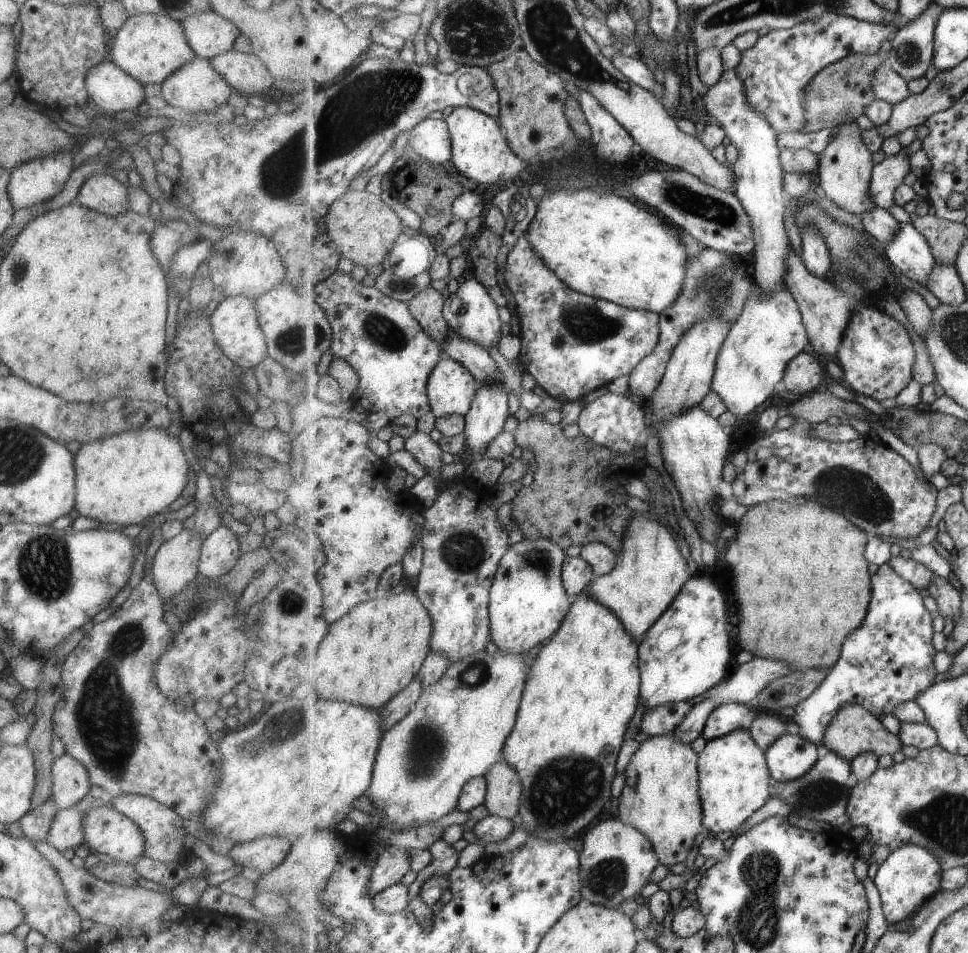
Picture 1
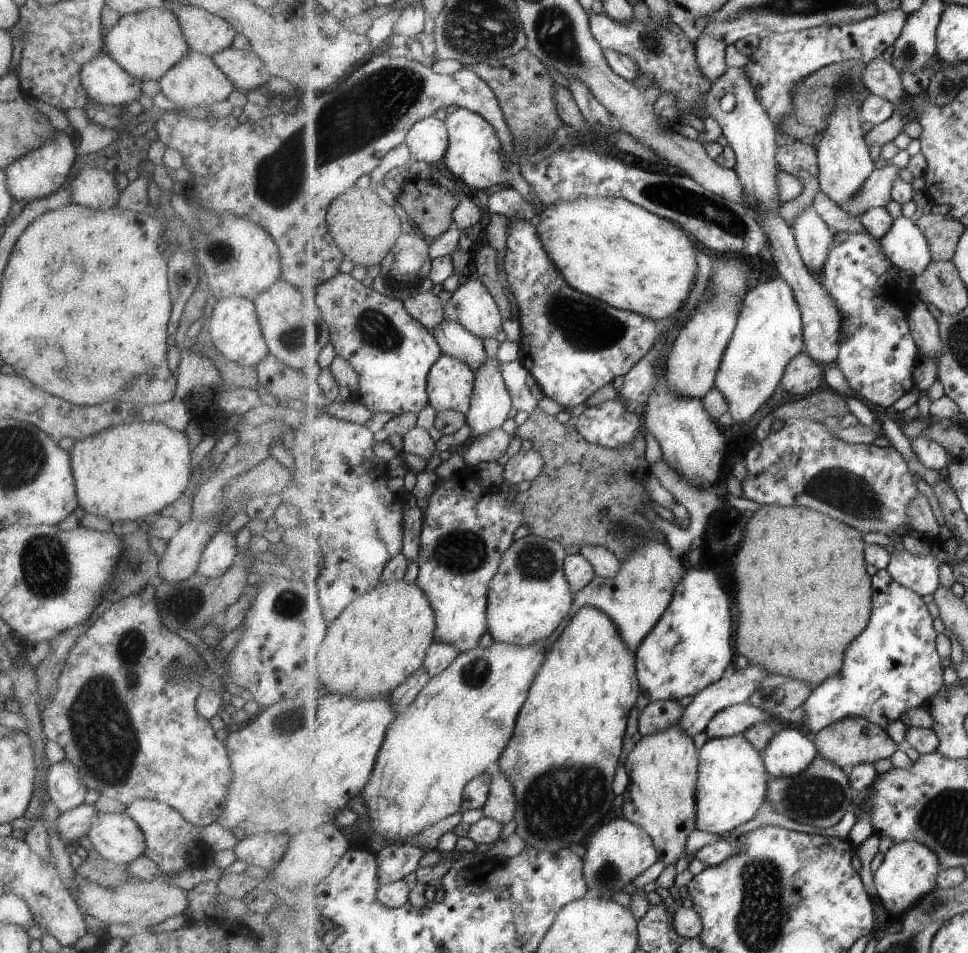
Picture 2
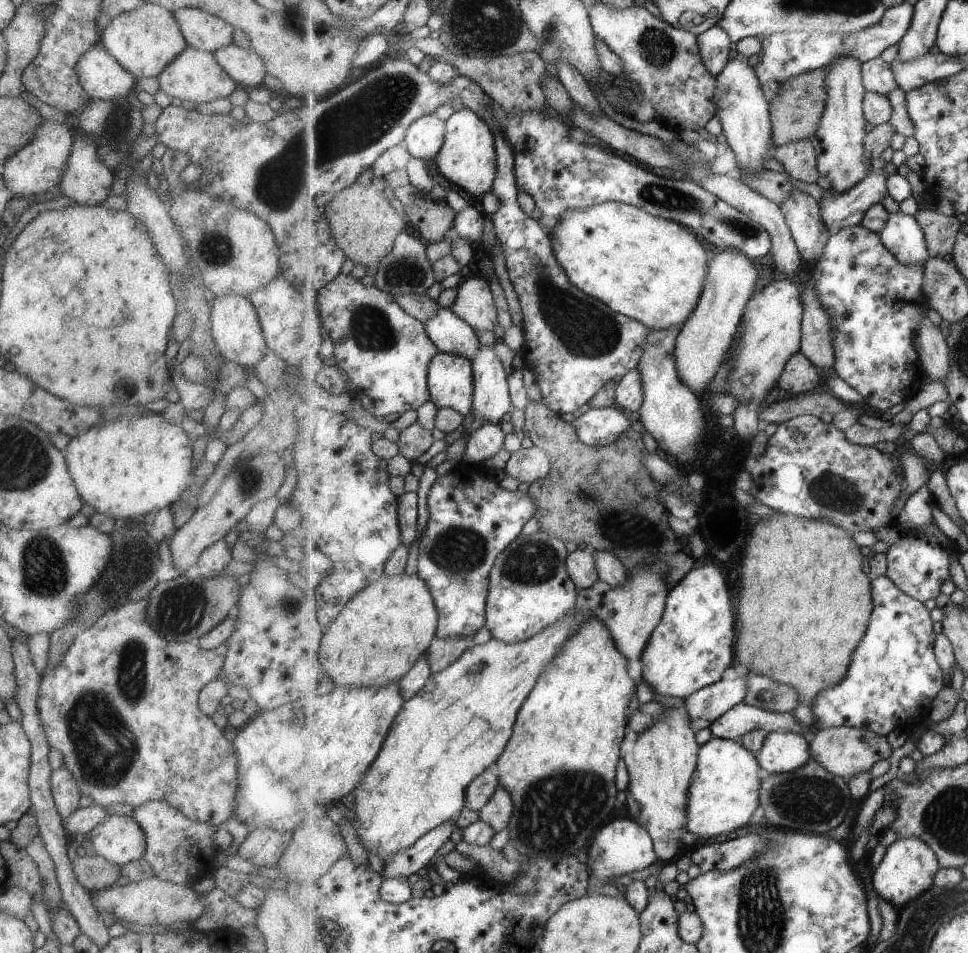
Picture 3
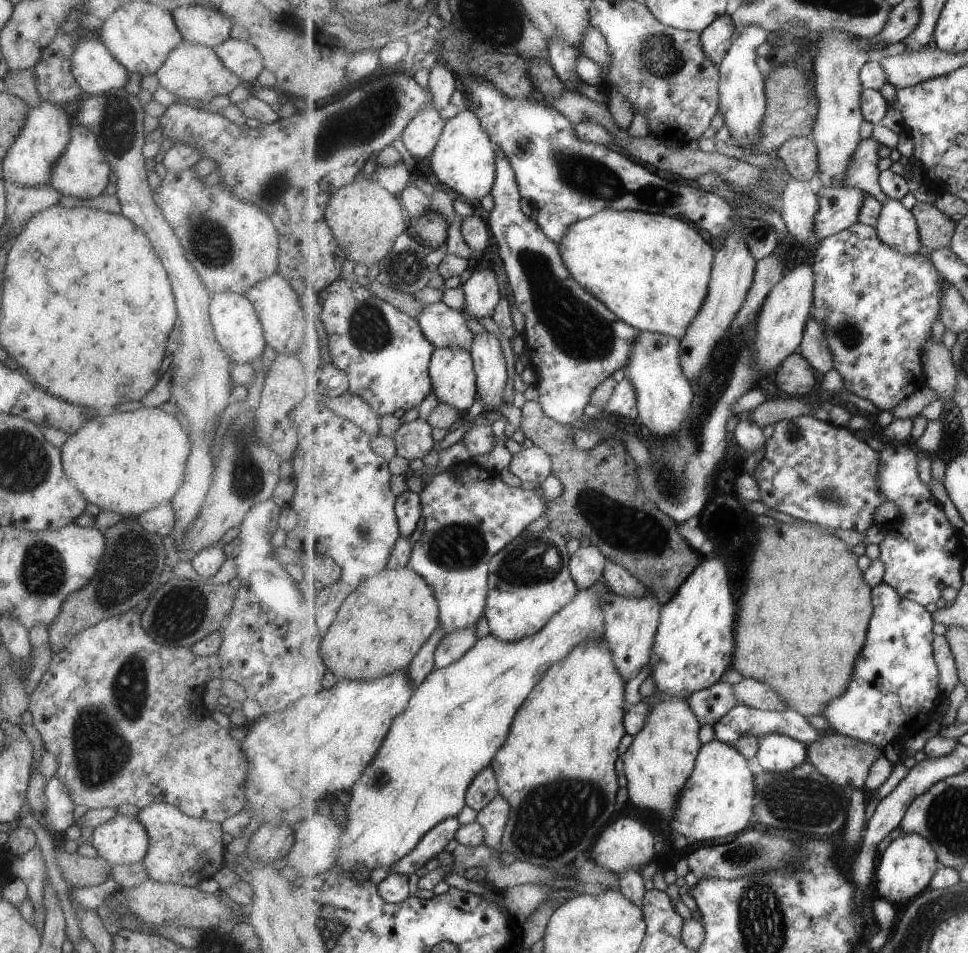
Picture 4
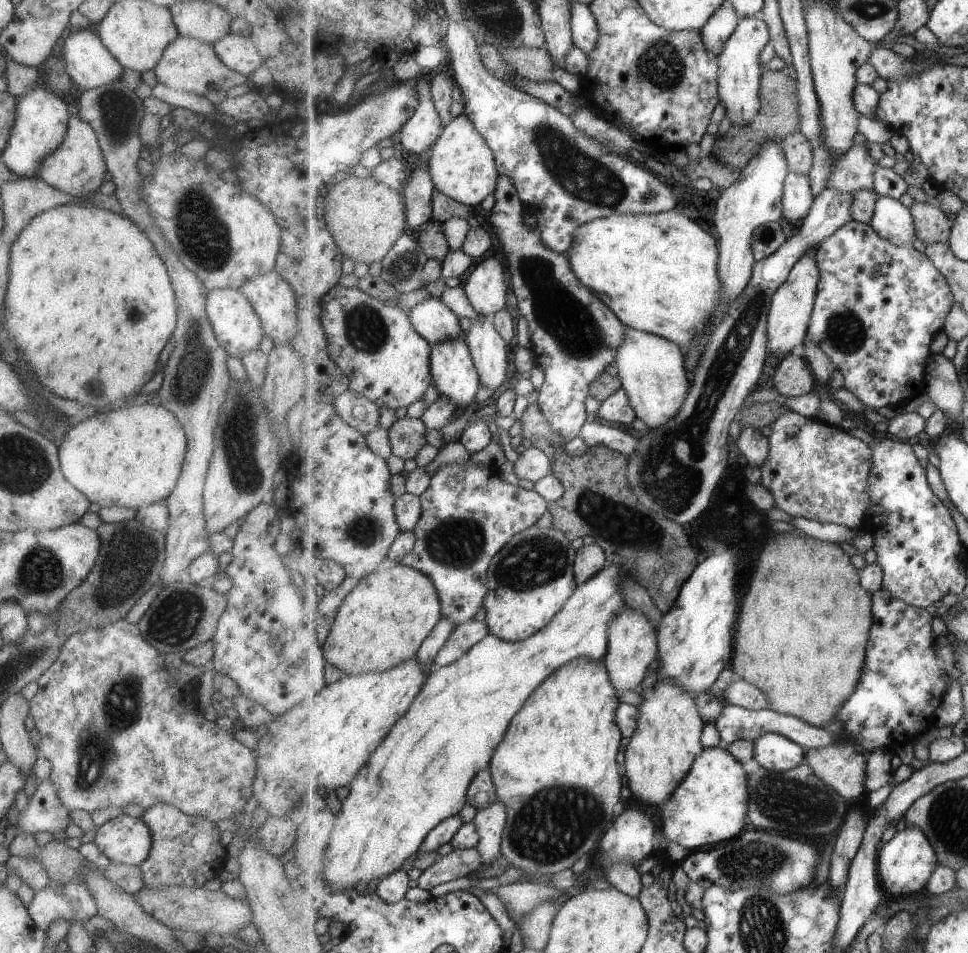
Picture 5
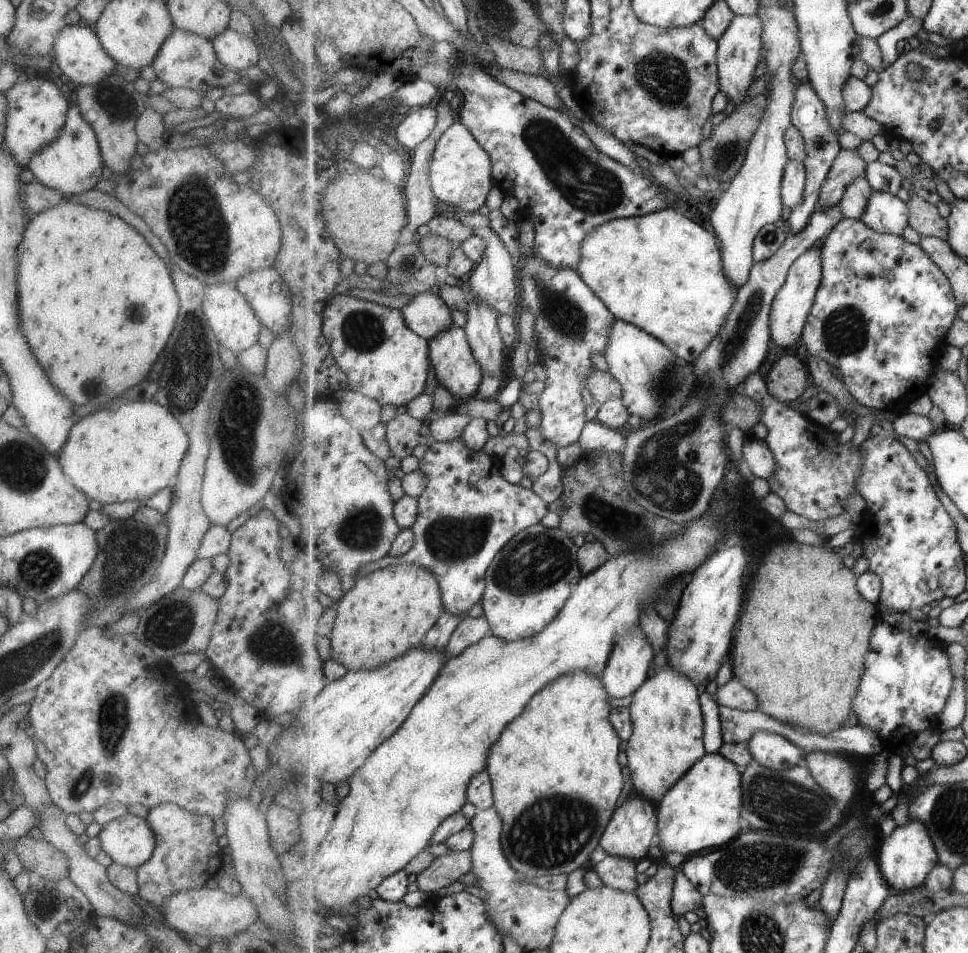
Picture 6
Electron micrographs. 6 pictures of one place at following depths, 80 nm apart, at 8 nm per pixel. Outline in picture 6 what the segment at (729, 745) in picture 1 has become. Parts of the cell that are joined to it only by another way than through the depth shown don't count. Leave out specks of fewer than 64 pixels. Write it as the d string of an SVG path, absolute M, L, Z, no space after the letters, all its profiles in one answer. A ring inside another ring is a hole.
M721 751L716 753L705 753L705 756L701 758L700 761L697 761L695 765L692 766L692 769L689 770L687 774L669 792L660 800L657 805L658 811L658 836L659 836L659 848L663 855L667 852L675 852L682 854L686 859L691 858L695 852L701 852L701 850L705 850L705 848L719 848L725 844L728 844L733 839L736 839L740 834L741 824L739 824L739 820L741 820L743 814L743 804L744 804L744 792L743 792L743 784L741 784L741 771L742 768L735 764L730 758L727 758Z

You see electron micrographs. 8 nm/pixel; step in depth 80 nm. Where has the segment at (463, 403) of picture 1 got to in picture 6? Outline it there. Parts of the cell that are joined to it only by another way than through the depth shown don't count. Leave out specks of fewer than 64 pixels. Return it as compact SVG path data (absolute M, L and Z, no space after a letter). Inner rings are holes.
M451 325L430 340L430 361L439 384L448 388L458 401L477 396L484 370L474 354L464 328Z

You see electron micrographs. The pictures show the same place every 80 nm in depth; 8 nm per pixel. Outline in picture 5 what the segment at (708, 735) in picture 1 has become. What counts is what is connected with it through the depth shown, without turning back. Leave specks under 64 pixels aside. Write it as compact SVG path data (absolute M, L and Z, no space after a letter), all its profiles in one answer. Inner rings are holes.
M727 705L716 722L718 724L722 745L728 747L738 740L756 741L765 733L779 733L802 744L807 750L826 747L835 742L837 734L827 732L822 727L809 724L795 715L783 714L773 709L748 709L739 705Z

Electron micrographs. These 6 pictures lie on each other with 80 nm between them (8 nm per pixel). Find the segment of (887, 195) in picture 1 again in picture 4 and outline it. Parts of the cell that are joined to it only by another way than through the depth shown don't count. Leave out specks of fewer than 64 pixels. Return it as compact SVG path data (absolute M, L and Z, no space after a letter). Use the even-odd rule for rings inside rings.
M851 185L825 187L818 191L819 208L815 215L816 237L820 240L837 234L860 221L868 192Z

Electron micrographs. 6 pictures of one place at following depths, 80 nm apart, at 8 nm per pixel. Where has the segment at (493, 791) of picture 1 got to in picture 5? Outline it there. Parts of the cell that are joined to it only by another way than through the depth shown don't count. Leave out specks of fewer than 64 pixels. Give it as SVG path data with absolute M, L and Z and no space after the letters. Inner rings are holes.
M498 800L481 809L474 823L480 834L480 841L476 847L482 854L483 864L487 863L490 866L499 860L499 856L505 857L501 852L504 832L508 825L508 808L505 803Z

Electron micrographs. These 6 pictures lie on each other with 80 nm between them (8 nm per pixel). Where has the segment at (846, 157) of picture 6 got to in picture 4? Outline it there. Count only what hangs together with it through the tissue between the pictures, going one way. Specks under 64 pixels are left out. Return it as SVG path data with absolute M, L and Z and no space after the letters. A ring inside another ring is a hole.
M873 134L861 141L859 150L853 155L845 186L861 187L884 203L887 202L888 196L880 185L879 159L882 146Z

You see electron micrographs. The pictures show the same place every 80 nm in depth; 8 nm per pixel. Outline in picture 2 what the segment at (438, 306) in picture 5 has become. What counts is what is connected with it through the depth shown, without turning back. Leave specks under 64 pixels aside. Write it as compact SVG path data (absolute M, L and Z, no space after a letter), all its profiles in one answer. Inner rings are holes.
M443 319L433 331L445 355L461 359L476 372L488 361L483 339L459 321Z

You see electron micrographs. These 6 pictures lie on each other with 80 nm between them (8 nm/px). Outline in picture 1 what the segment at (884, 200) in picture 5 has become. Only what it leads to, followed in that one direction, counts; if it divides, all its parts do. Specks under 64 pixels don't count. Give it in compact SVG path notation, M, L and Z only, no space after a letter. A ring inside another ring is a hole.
M901 223L900 231L885 246L888 260L902 275L925 286L937 266L932 246L913 223Z

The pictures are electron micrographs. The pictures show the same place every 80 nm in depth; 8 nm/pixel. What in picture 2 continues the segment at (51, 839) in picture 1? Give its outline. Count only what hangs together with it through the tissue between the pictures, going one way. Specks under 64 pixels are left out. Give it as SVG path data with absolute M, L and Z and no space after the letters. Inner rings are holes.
M83 803L71 810L59 813L54 820L59 838L67 845L73 842L77 844L77 840L87 834L90 822L96 814L97 811L93 805Z

